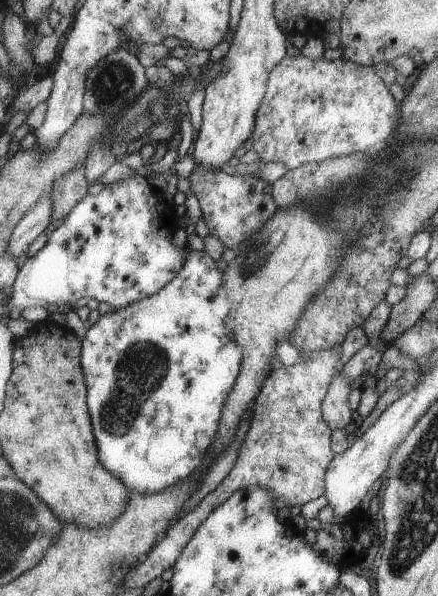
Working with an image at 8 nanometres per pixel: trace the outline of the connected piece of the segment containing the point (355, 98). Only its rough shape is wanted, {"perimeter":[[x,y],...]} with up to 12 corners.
{"perimeter":[[373,66],[274,67],[252,134],[262,165],[363,153],[399,129]]}

